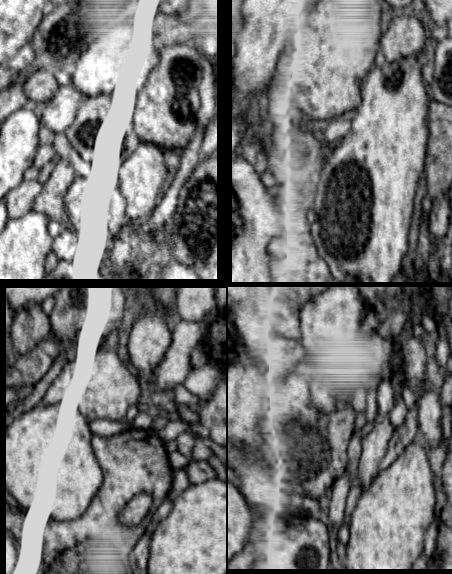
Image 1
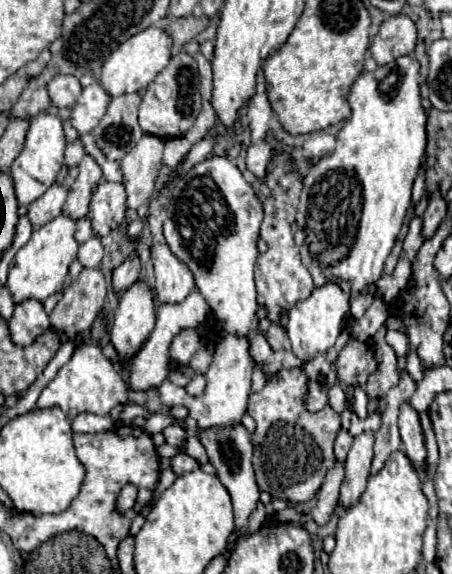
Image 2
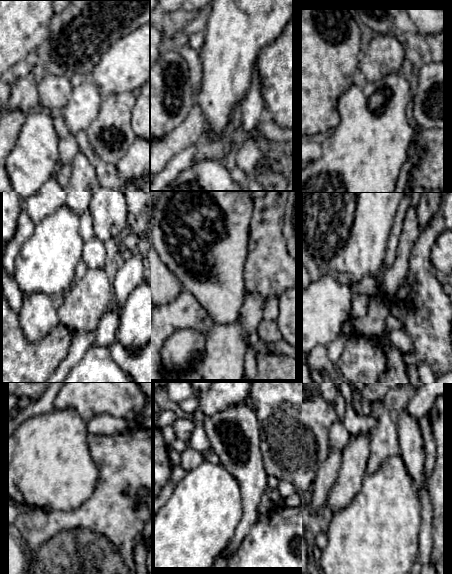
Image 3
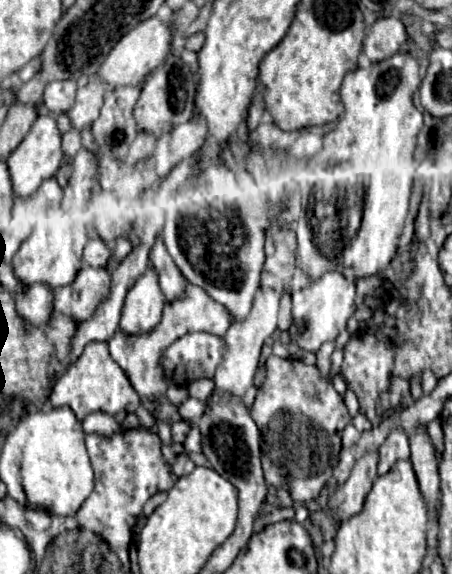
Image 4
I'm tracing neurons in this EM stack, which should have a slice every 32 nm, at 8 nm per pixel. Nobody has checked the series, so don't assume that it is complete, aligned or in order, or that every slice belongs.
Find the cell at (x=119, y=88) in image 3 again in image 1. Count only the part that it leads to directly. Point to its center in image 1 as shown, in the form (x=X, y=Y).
(x=106, y=64)

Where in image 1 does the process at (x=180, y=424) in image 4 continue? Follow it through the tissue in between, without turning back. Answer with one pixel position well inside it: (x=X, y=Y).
(x=185, y=440)

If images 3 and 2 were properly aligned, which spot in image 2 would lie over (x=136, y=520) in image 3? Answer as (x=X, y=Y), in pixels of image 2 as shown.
(x=122, y=518)

